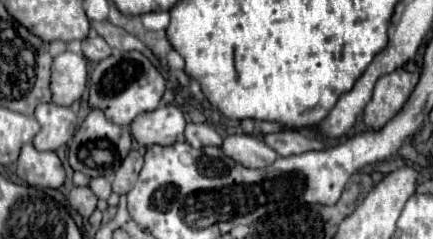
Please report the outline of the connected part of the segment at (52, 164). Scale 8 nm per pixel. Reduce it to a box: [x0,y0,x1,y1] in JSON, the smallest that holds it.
[17,143,65,189]

